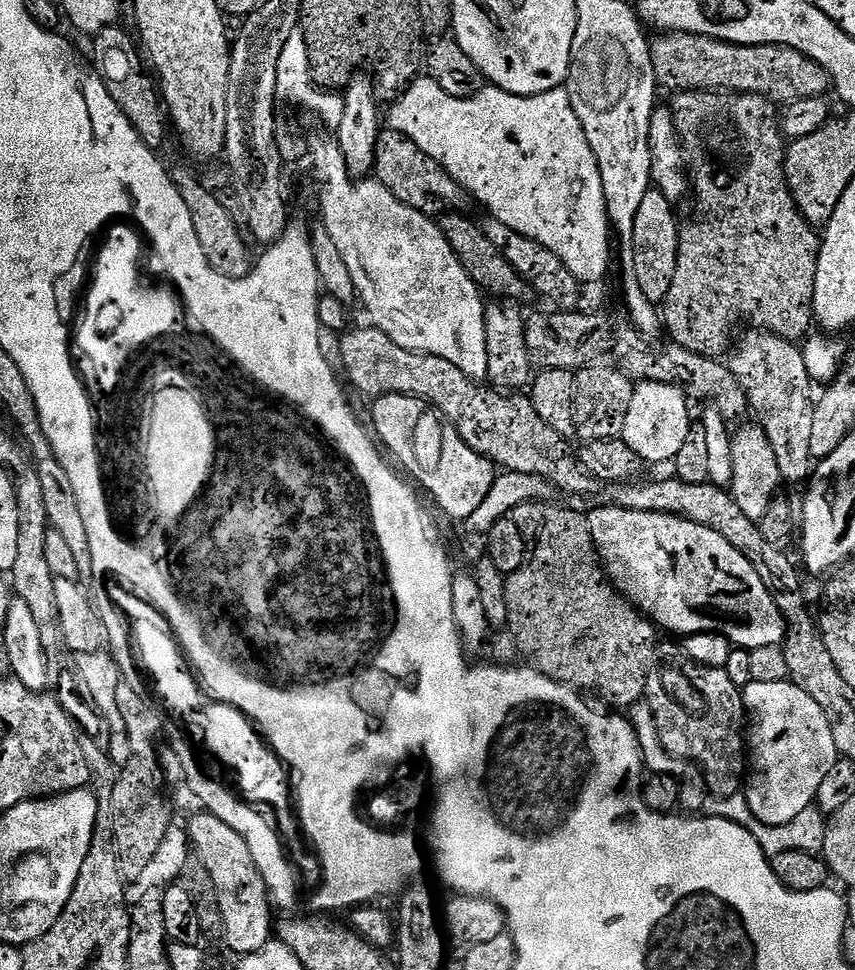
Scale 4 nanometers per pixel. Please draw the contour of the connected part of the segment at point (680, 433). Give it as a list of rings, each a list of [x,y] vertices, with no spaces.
[[[648,381],[637,383],[632,389],[630,410],[626,410],[626,422],[622,439],[640,456],[641,461],[652,464],[664,464],[675,461],[686,434],[690,431],[688,424],[688,407],[690,401],[672,385]]]

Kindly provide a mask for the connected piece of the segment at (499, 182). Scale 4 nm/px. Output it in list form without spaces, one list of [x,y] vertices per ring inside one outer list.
[[[417,78],[387,112],[387,127],[406,134],[418,150],[430,154],[450,178],[464,187],[473,201],[481,200],[488,207],[487,215],[491,219],[552,250],[581,285],[596,284],[607,274],[610,225],[602,174],[598,174],[598,162],[594,150],[590,150],[590,142],[586,142],[578,114],[574,114],[574,106],[570,106],[567,87],[537,96],[515,96],[501,88],[486,86],[473,97],[454,98],[446,94],[438,82]]]

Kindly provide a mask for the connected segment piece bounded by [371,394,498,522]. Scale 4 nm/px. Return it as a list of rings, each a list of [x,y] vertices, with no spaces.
[[[390,394],[389,396],[378,396],[371,401],[372,404],[372,424],[376,427],[376,432],[380,435],[379,443],[392,451],[391,459],[403,469],[413,481],[417,480],[426,491],[432,495],[432,500],[449,516],[452,520],[466,522],[478,506],[486,499],[486,494],[490,494],[490,486],[495,482],[498,472],[491,460],[480,456],[442,419],[439,412],[428,404],[425,400],[419,400],[413,396],[403,396],[403,394]]]

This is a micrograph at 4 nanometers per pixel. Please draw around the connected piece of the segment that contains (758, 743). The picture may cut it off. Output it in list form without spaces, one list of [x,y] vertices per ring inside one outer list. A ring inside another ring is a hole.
[[[783,680],[782,682],[751,682],[742,689],[746,713],[746,783],[742,793],[748,799],[754,817],[770,826],[782,826],[816,803],[818,786],[830,774],[838,759],[834,734],[826,714],[806,690]]]

